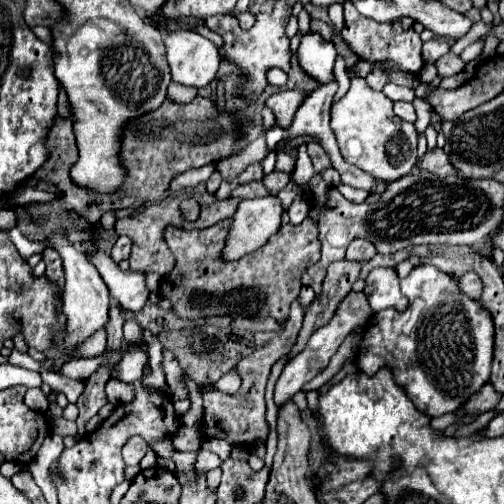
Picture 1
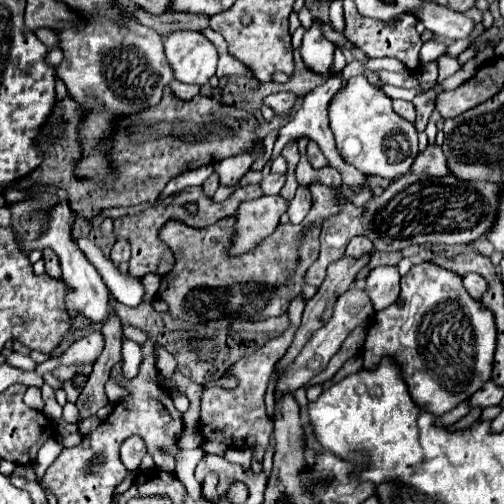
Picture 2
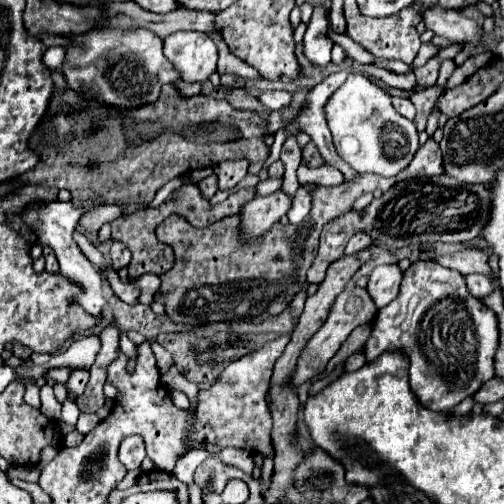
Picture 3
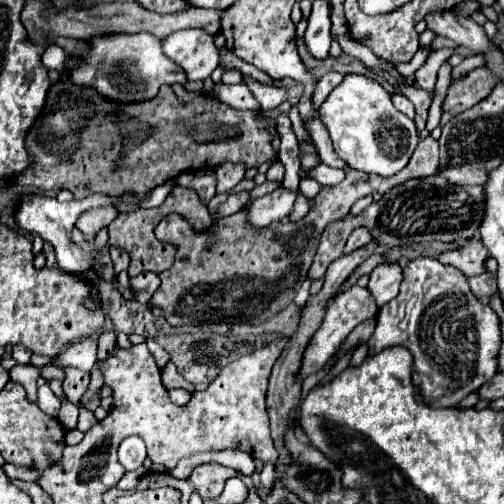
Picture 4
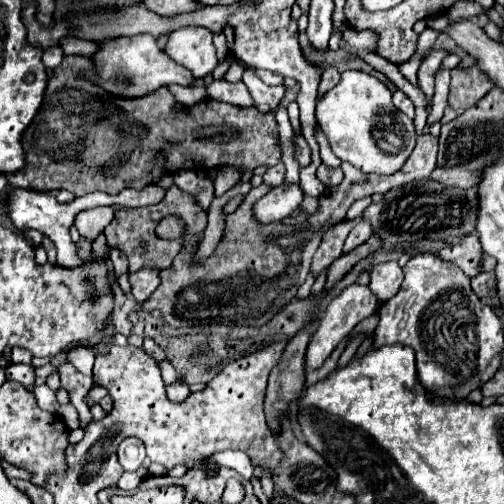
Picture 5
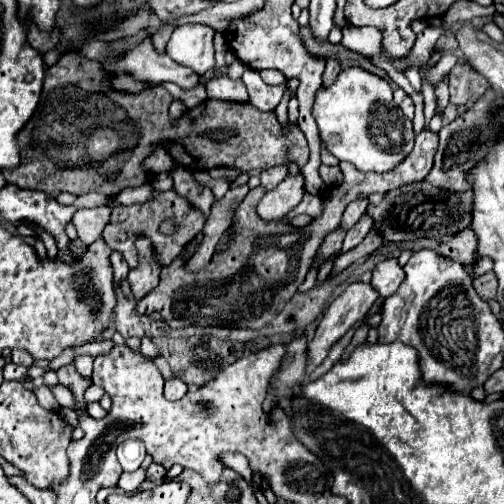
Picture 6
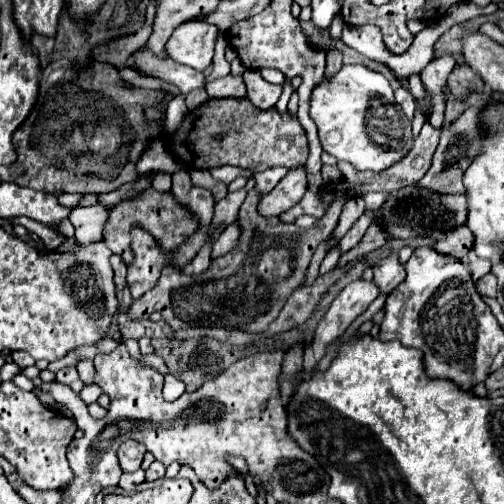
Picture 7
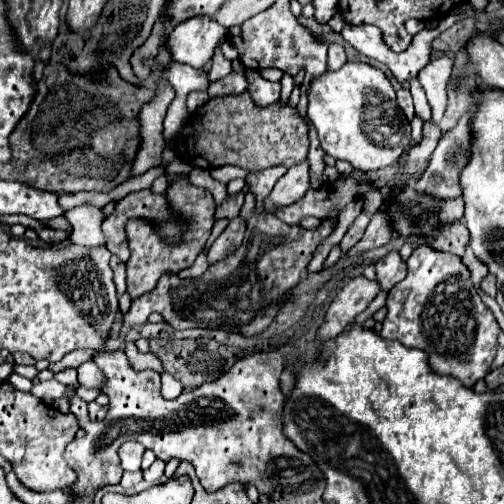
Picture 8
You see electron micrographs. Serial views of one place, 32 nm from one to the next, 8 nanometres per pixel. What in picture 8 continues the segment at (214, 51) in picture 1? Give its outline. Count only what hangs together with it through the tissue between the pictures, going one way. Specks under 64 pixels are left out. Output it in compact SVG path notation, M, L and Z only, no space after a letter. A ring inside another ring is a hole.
M194 16L178 24L166 44L174 62L202 70L214 56L214 48L226 32L226 28L212 22L208 16Z

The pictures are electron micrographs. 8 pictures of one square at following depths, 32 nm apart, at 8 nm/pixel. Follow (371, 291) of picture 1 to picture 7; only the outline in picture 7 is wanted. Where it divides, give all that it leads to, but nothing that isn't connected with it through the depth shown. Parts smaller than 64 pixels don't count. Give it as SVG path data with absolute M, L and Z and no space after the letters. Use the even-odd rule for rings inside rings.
M390 254L388 258L380 260L374 266L374 284L382 294L390 294L404 278L406 278L406 272L396 254Z

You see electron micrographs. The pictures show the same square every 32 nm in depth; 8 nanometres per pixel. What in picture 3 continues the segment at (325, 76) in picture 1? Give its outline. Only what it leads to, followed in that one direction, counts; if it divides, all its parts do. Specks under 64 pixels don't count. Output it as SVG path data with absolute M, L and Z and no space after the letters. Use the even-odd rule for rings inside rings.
M318 6L314 10L314 16L304 34L304 56L316 66L326 66L332 60L330 52L332 52L334 42L328 40L328 36L326 36L328 26L330 26L330 22L328 22L324 10Z

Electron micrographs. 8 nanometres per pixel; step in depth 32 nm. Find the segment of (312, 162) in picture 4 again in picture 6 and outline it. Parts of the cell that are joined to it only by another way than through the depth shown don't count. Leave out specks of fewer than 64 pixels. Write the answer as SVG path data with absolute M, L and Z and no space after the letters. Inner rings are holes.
M64 54L60 58L60 62L52 68L46 70L46 78L44 78L44 90L42 90L42 100L40 100L40 108L34 112L34 116L30 118L30 122L24 126L24 130L18 134L18 144L20 144L20 150L22 150L22 164L18 168L12 168L12 170L2 170L4 178L8 184L14 184L18 188L30 188L30 190L42 190L50 196L56 196L58 192L72 192L76 196L82 196L86 192L102 192L102 194L118 194L120 190L124 190L126 186L132 186L132 188L138 188L146 182L152 182L156 178L154 172L144 172L142 170L142 162L152 154L152 148L156 146L162 146L170 158L174 160L174 164L178 166L184 166L184 168L190 168L190 170L212 170L212 168L220 168L220 166L232 166L232 168L238 168L242 172L250 172L254 168L271 168L280 164L286 164L288 160L296 162L300 168L308 162L308 144L306 144L306 138L302 136L300 128L298 126L288 126L288 130L284 132L281 124L278 122L275 112L260 112L258 108L254 108L252 104L232 104L232 102L222 102L222 100L204 100L202 104L198 104L196 108L192 110L186 110L178 120L176 118L170 118L168 116L168 106L172 102L172 96L162 88L152 88L152 90L146 90L142 94L124 94L124 92L116 92L108 86L108 76L102 74L100 70L100 64L98 60L90 60L86 56L74 56L74 54Z

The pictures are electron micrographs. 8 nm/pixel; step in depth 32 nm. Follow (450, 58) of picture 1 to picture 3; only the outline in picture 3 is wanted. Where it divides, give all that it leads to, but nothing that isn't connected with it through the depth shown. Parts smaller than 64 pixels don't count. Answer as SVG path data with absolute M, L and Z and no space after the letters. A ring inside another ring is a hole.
M442 60L442 64L440 64L440 76L438 76L438 86L444 86L454 70L456 70L456 62L454 60Z

